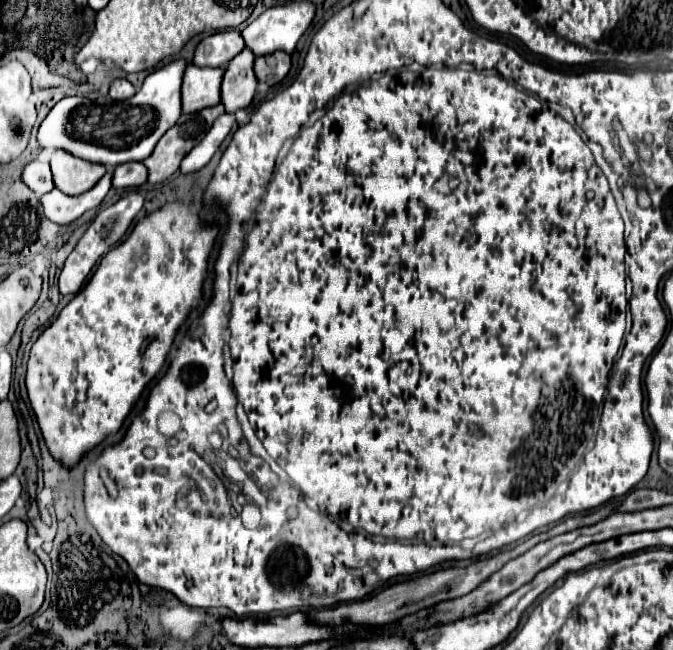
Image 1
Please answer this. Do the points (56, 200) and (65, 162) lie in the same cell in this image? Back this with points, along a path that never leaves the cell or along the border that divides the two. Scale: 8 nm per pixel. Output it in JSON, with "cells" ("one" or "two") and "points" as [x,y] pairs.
{"cells":"two","points":[[56,188],[67,195],[81,195],[81,193],[92,189],[97,184],[97,181],[105,175],[108,168]]}

